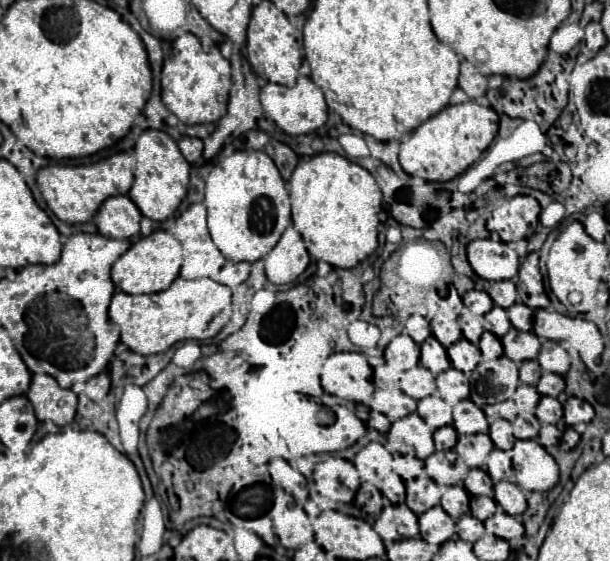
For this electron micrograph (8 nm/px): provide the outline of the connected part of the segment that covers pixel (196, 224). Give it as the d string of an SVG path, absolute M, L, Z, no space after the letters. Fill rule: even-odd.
M197 202L185 208L175 220L173 234L183 246L183 278L213 278L225 264L225 256L215 248L207 230L205 204Z

